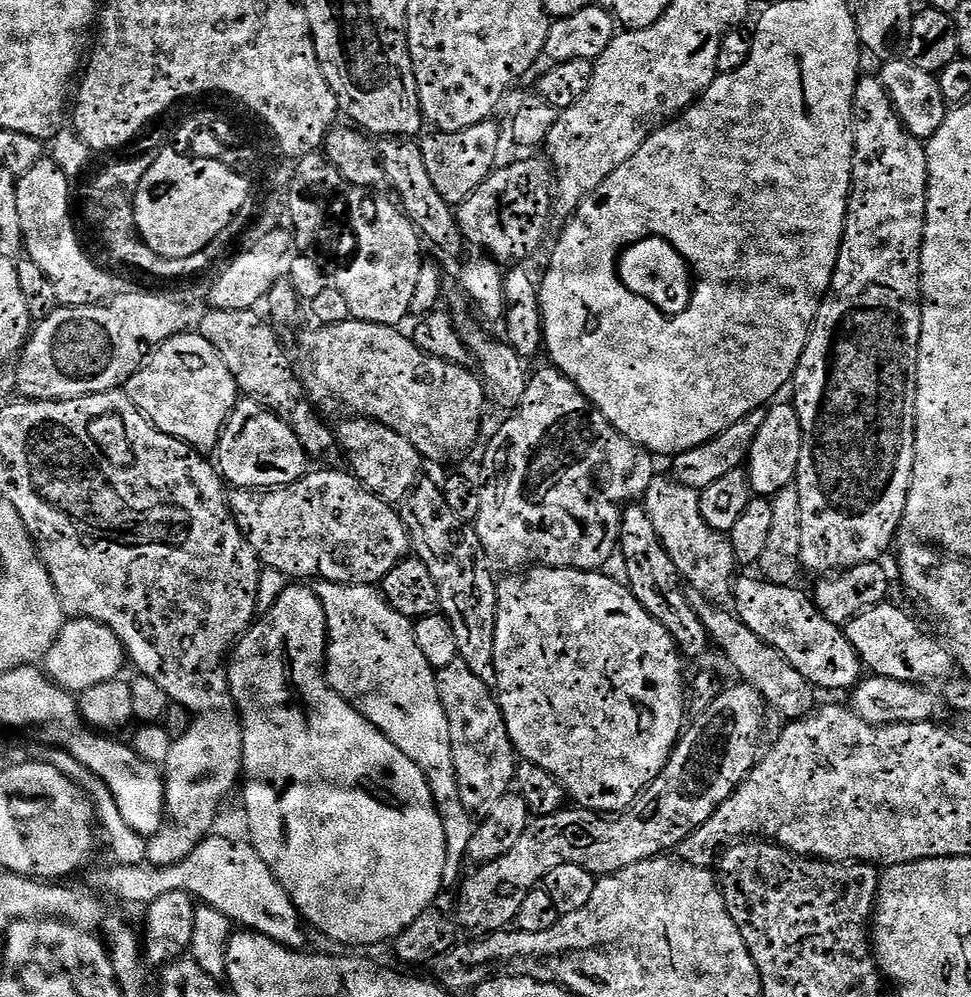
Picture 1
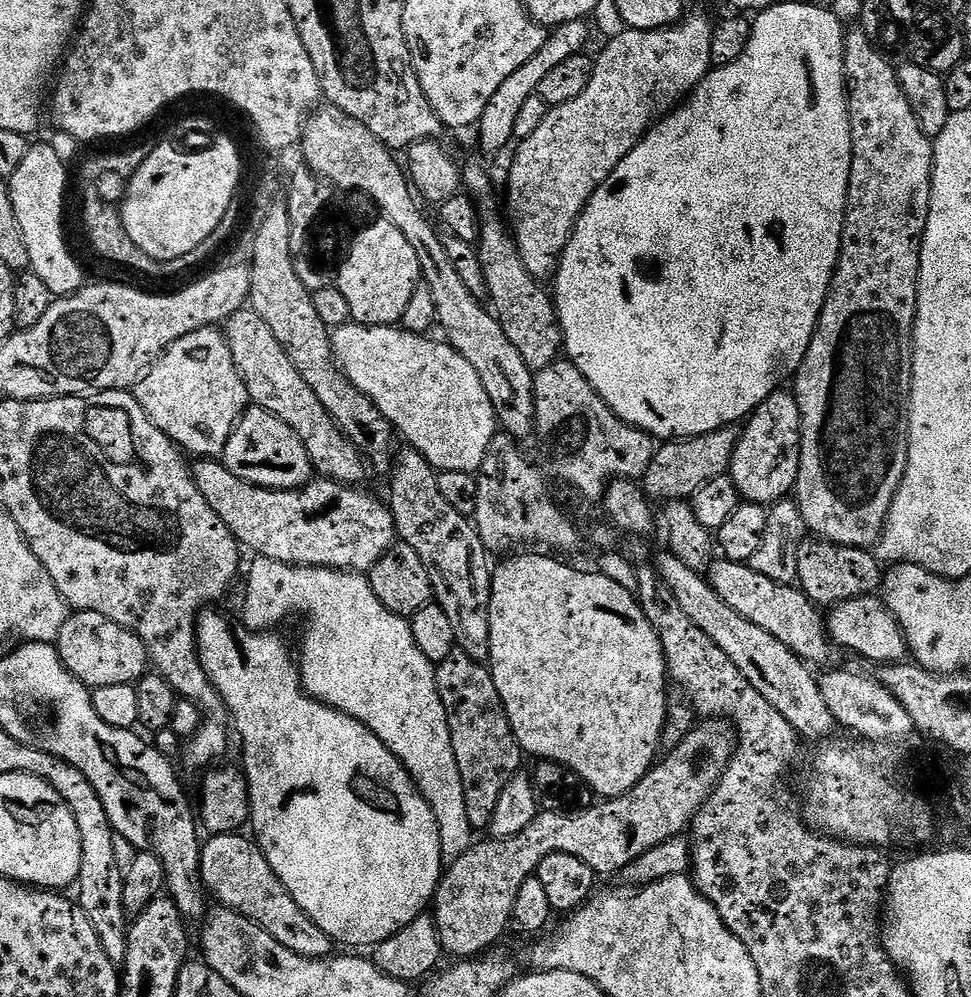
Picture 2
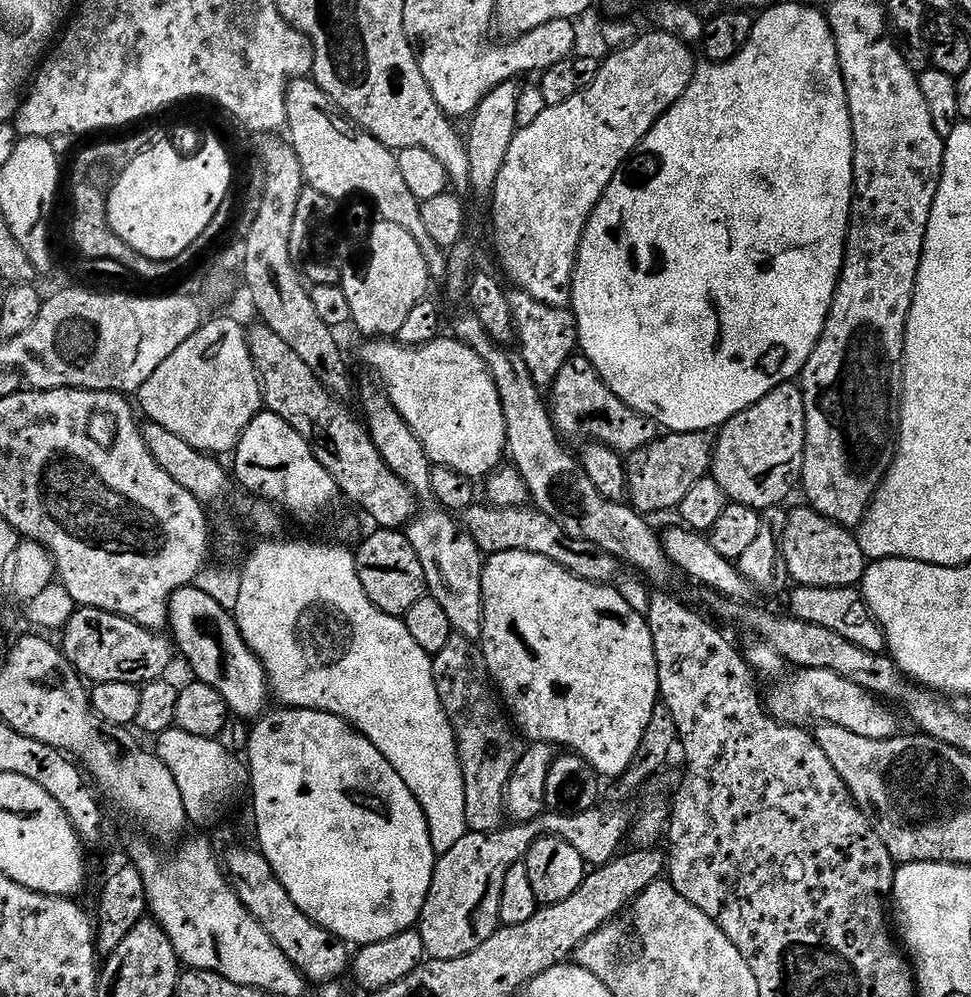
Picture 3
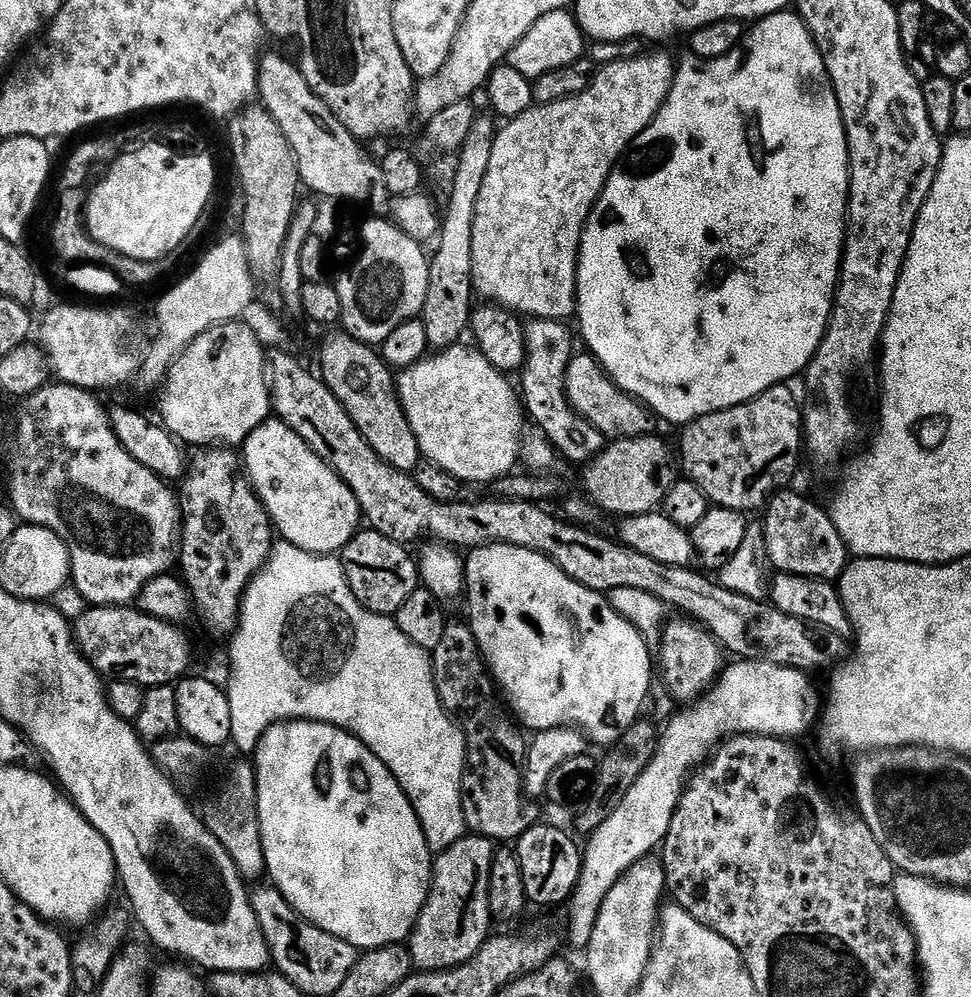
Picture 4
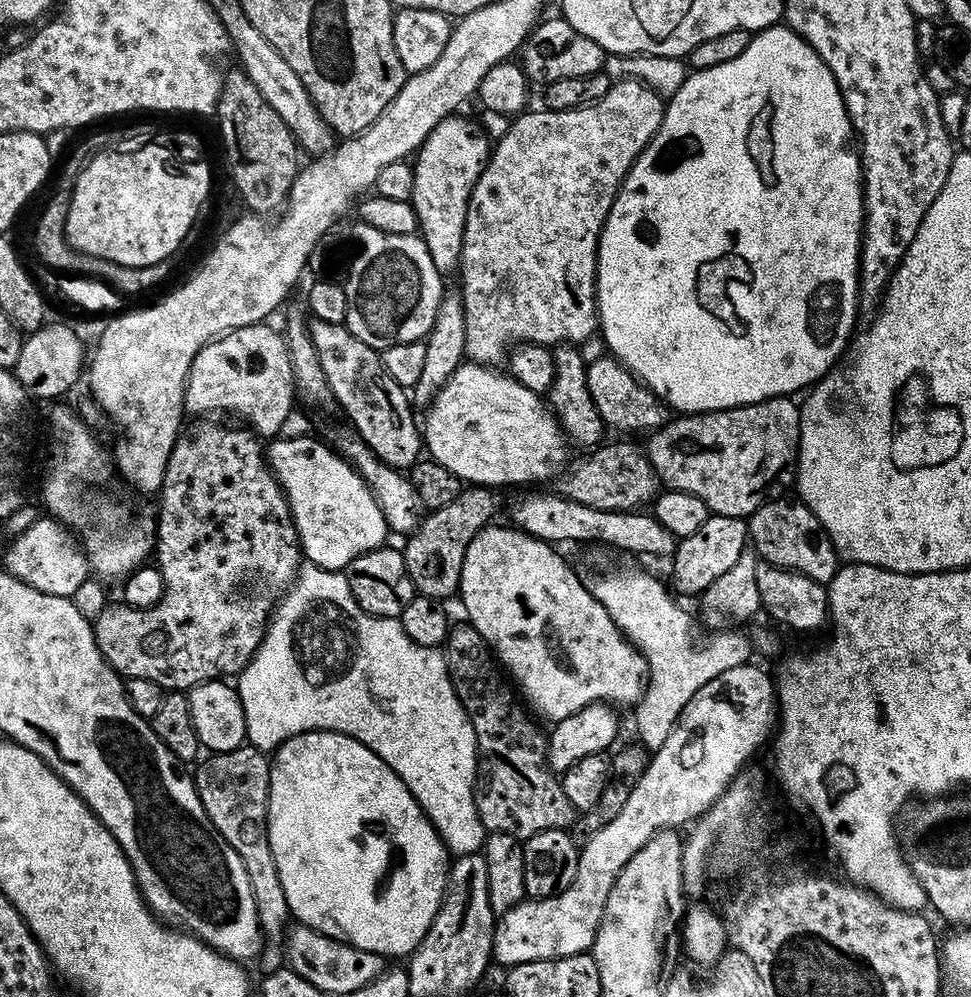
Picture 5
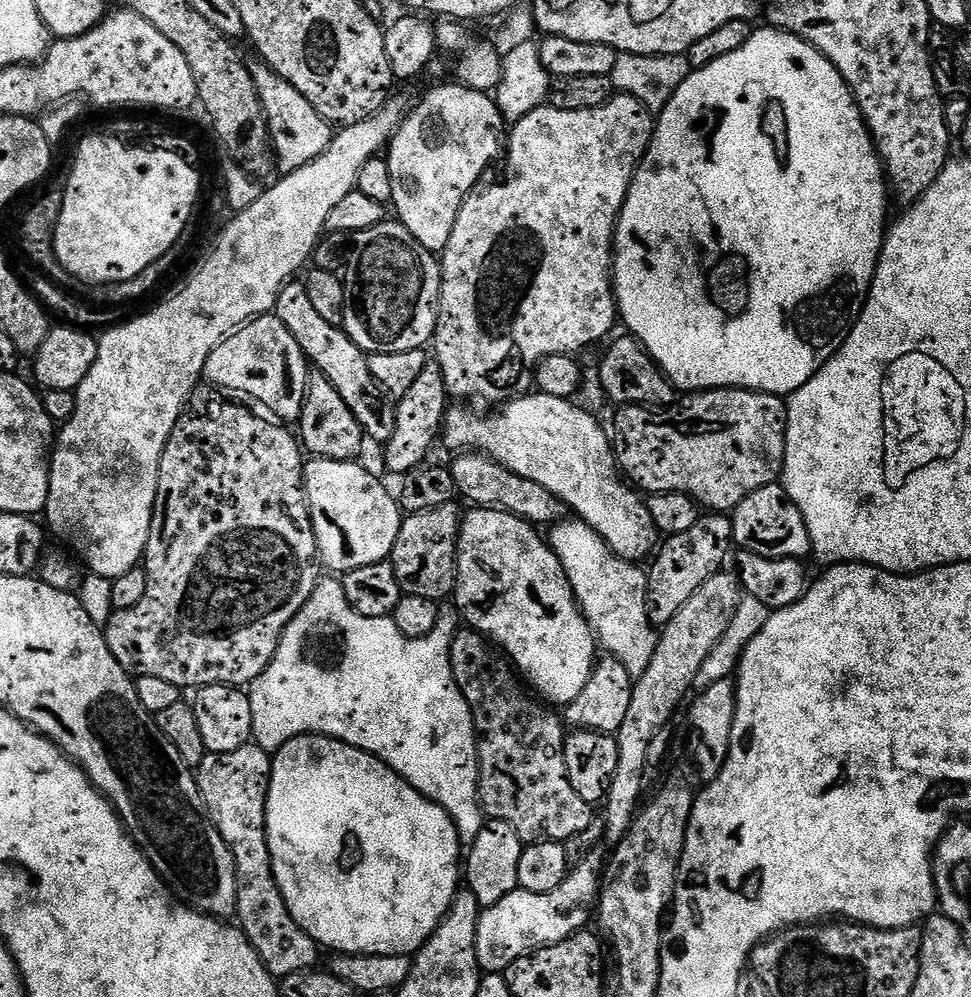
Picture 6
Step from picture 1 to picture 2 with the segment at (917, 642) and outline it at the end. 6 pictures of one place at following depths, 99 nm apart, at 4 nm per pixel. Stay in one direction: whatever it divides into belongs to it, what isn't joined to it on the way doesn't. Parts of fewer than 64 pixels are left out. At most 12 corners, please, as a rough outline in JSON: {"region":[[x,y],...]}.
{"region":[[879,595],[831,605],[833,645],[899,664],[904,631]]}

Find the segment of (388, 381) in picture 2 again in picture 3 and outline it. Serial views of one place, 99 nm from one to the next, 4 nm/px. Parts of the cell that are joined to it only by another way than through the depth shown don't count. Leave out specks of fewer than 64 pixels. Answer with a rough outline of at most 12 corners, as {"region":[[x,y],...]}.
{"region":[[372,338],[360,360],[433,465],[506,456],[488,367],[455,338]]}

